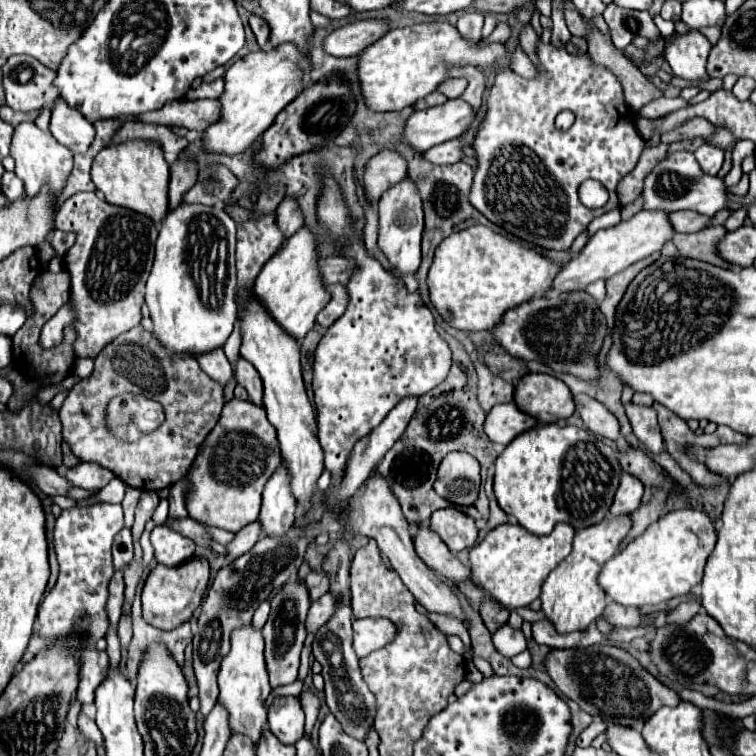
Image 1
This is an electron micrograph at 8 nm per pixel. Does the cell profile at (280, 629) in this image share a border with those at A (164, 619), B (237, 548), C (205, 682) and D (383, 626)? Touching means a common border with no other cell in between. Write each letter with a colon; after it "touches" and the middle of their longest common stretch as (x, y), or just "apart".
A: apart
B: apart
C: touches (281, 586)
D: apart

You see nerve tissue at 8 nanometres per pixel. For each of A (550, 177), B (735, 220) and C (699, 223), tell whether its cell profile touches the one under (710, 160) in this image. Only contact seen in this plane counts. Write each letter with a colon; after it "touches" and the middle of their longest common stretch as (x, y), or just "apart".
A: apart
B: apart
C: apart

